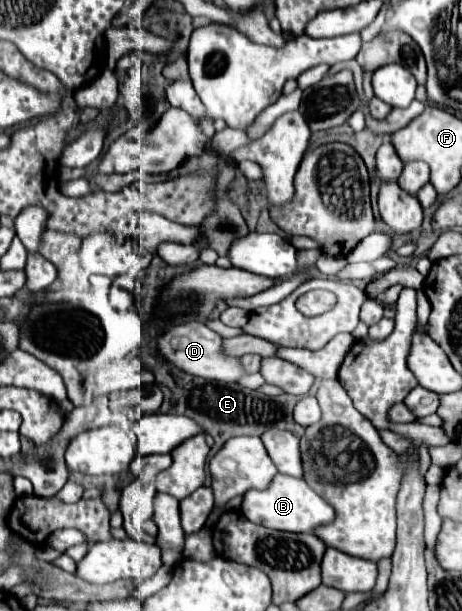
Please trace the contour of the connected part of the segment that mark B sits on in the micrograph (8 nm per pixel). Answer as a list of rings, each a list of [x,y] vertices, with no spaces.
[[[281,473],[273,479],[273,483],[267,489],[263,491],[251,489],[243,499],[241,511],[253,523],[267,525],[269,529],[277,529],[277,531],[289,531],[289,533],[313,533],[313,529],[331,523],[335,519],[335,509],[323,497],[319,497],[305,483],[305,479],[297,479]]]

